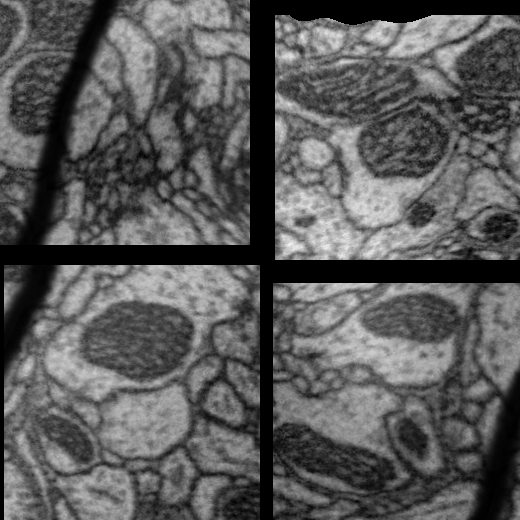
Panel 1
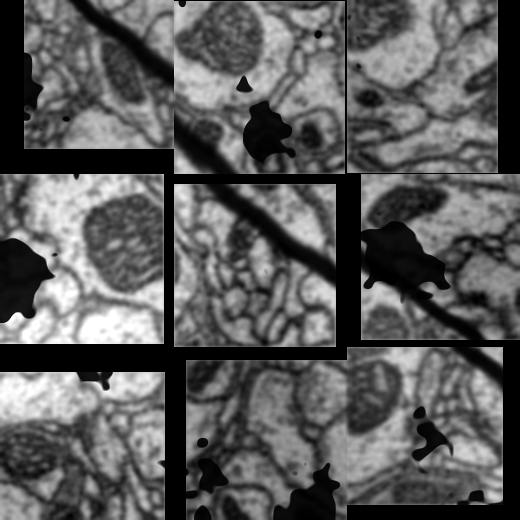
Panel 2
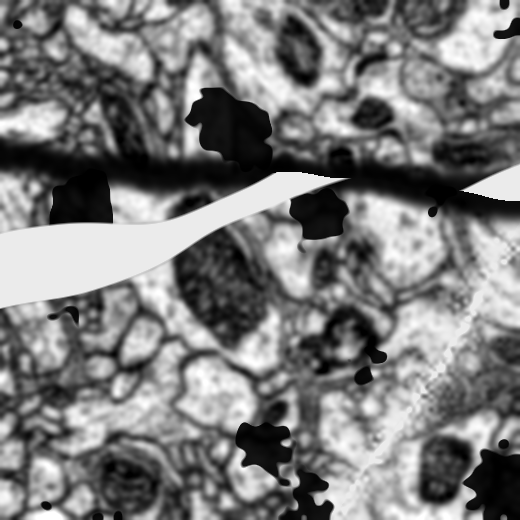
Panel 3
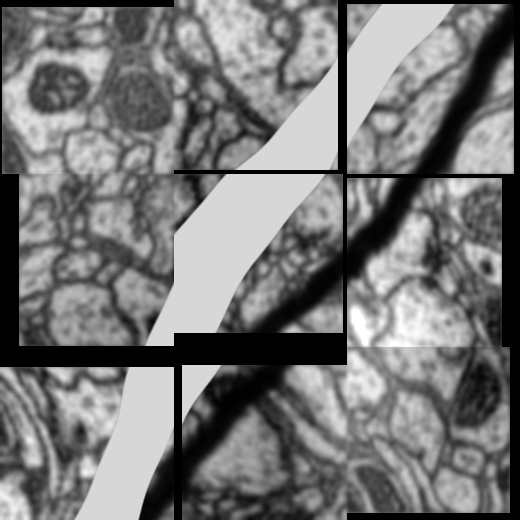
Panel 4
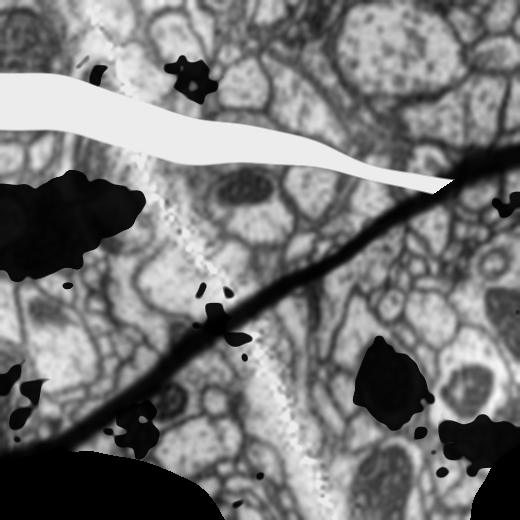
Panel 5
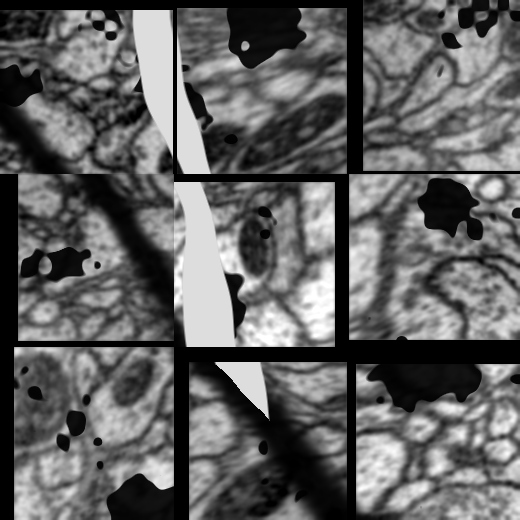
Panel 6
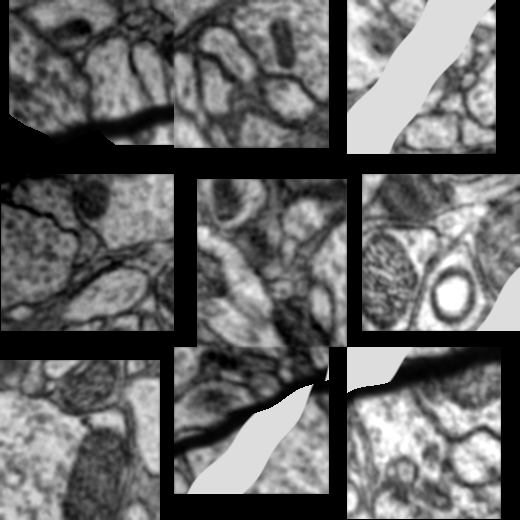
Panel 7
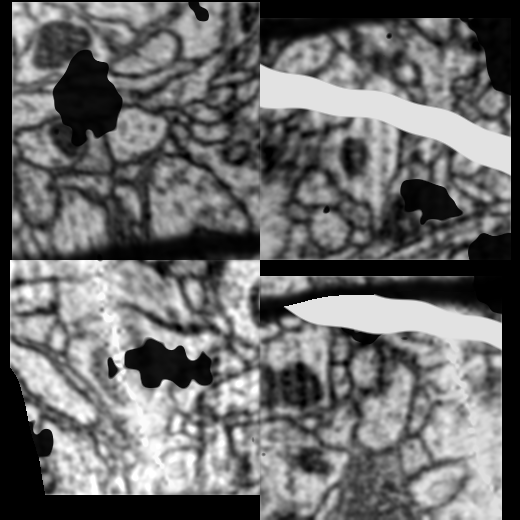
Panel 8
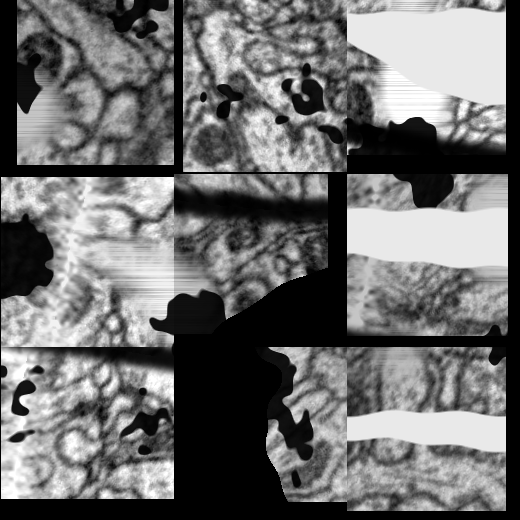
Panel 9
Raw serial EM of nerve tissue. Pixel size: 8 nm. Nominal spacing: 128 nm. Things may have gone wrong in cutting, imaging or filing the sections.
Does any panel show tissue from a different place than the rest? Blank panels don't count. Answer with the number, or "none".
7

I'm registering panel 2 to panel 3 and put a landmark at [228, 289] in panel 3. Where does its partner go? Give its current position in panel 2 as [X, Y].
[142, 256]

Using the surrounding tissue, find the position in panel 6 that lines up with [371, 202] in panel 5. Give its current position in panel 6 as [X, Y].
[295, 374]

